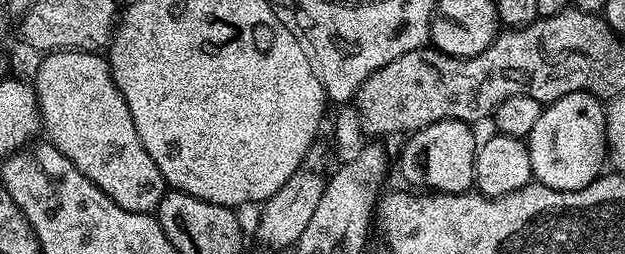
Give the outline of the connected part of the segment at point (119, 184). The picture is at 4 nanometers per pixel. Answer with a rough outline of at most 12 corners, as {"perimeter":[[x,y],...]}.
{"perimeter":[[98,52],[43,55],[49,143],[112,202],[168,191]]}

